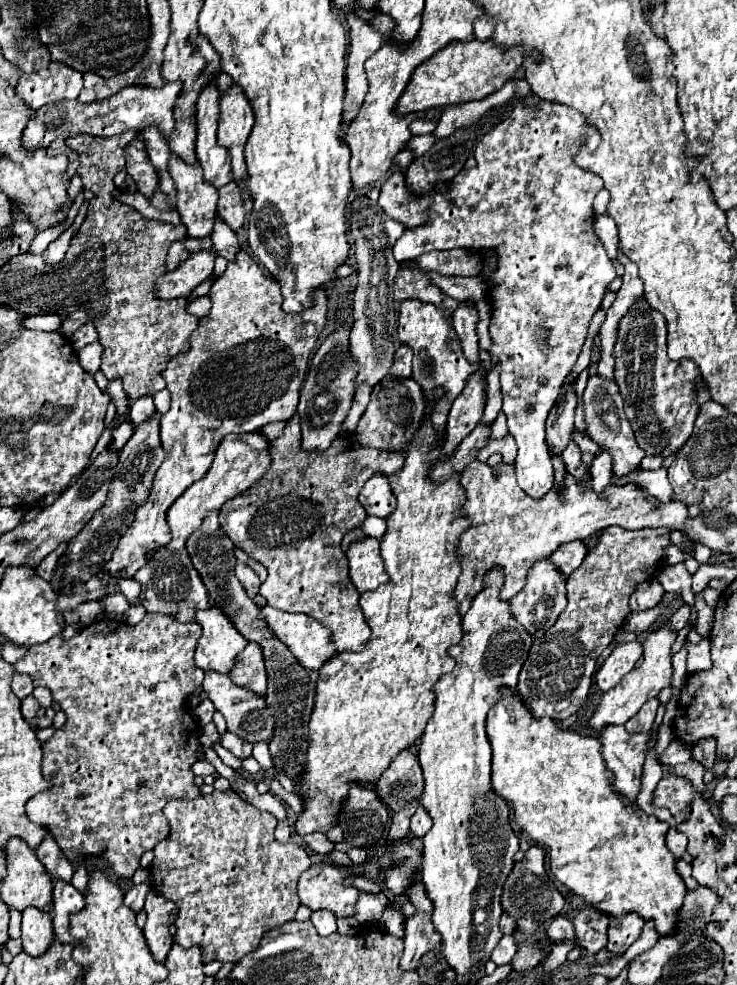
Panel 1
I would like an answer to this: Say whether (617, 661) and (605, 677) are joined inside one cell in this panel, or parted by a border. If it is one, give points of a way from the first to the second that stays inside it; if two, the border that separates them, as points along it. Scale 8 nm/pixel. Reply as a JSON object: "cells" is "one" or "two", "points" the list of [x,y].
{"cells":"one","points":[[610,668]]}

